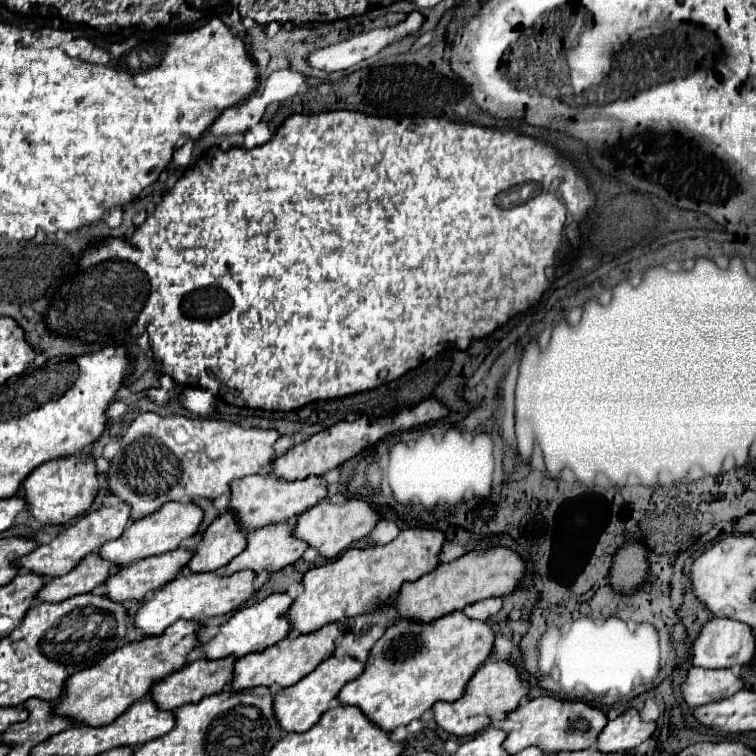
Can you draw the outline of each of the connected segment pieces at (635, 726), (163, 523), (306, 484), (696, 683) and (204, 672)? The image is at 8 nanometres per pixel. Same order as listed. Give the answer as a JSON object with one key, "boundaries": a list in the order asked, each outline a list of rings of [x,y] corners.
{"boundaries":[[[[626,709],[616,719],[608,721],[604,731],[598,735],[596,749],[602,753],[628,753],[646,741],[656,729],[656,723],[640,719],[636,709]]],[[[166,503],[160,511],[156,511],[156,515],[146,515],[144,519],[134,521],[132,525],[126,527],[124,535],[120,535],[114,541],[104,543],[98,549],[98,555],[104,557],[110,563],[118,563],[118,565],[128,565],[134,563],[136,559],[144,559],[148,555],[162,555],[166,551],[176,549],[184,539],[192,537],[202,521],[202,509],[194,503]]],[[[250,475],[232,483],[228,509],[236,513],[242,531],[252,531],[280,521],[294,521],[302,511],[324,499],[326,493],[328,489],[326,485],[322,485],[320,477],[308,477],[304,481],[284,481],[278,477],[274,479],[272,475]]],[[[690,667],[682,681],[682,697],[690,707],[726,699],[740,689],[744,689],[744,683],[732,669]]],[[[232,657],[216,659],[216,661],[198,659],[198,661],[190,663],[190,665],[186,665],[184,669],[174,671],[168,677],[156,681],[152,685],[152,689],[150,689],[150,697],[162,711],[174,711],[180,705],[186,705],[186,703],[192,703],[192,701],[200,701],[200,699],[204,699],[208,695],[224,691],[224,687],[232,679],[232,669],[234,669],[234,659]]]]}

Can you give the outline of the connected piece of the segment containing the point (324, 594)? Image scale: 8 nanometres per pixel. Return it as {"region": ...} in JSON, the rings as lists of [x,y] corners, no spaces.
{"region":[[[412,527],[400,531],[394,541],[382,547],[348,549],[340,559],[308,569],[302,577],[302,595],[298,595],[288,609],[288,623],[292,633],[312,633],[328,623],[346,621],[357,615],[372,612],[388,595],[398,593],[406,581],[416,581],[438,565],[438,553],[444,545],[444,533],[438,529]]]}

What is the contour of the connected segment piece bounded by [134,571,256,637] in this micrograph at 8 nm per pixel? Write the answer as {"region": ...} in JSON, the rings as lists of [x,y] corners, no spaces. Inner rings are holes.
{"region":[[[240,571],[234,575],[220,575],[220,573],[180,573],[172,583],[164,585],[160,591],[154,591],[152,597],[148,597],[142,607],[134,615],[134,629],[142,637],[152,637],[164,633],[166,627],[170,627],[178,619],[186,621],[200,621],[206,617],[224,615],[236,607],[240,607],[246,599],[254,595],[254,573],[252,571]]]}

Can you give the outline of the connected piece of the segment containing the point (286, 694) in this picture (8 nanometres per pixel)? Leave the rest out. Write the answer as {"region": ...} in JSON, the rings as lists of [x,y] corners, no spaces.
{"region":[[[332,655],[326,661],[322,661],[312,673],[302,677],[296,685],[290,685],[286,689],[280,689],[274,695],[274,711],[276,711],[276,721],[280,723],[280,729],[288,733],[304,733],[312,725],[318,723],[320,715],[328,709],[330,699],[336,699],[338,691],[352,679],[356,679],[364,671],[364,663],[352,659],[350,655]]]}

